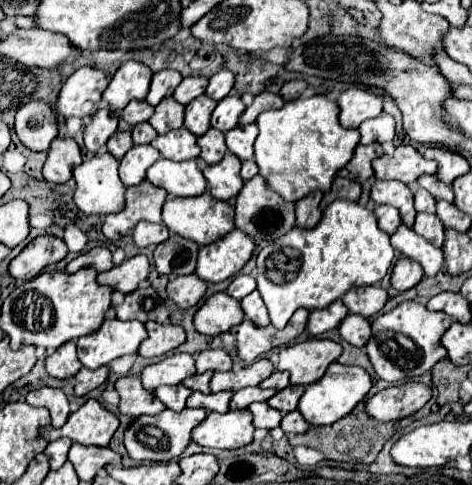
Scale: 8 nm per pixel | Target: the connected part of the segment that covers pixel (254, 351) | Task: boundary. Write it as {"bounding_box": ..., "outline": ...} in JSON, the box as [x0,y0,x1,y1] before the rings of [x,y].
{"bounding_box":[230,319,280,363],"outline":[[[244,319],[240,325],[232,327],[230,333],[236,337],[236,353],[242,361],[252,363],[258,355],[274,349],[280,345],[278,329],[268,327],[256,327],[248,319]]]}

